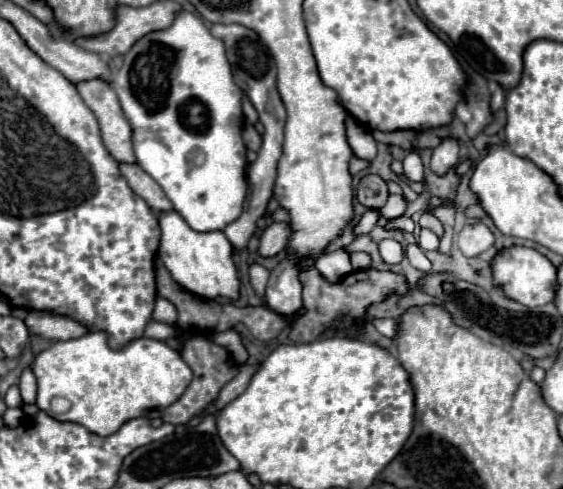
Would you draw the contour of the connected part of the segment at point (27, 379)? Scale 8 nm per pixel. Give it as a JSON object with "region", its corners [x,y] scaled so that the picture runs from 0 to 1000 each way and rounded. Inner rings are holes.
{"region":[[[44,755],[44,759],[41,759],[41,767],[37,767],[37,783],[34,783],[34,796],[37,796],[37,812],[41,812],[41,824],[44,824],[44,828],[62,824],[66,779],[62,779],[55,755]]]}

